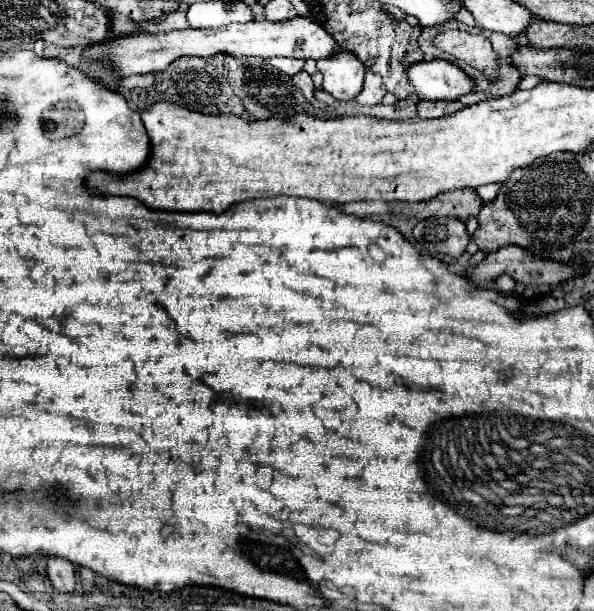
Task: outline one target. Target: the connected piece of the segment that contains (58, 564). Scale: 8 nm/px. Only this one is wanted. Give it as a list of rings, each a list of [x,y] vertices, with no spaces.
[[[47,558],[47,566],[51,570],[51,582],[59,592],[75,590],[75,566],[65,558]]]

